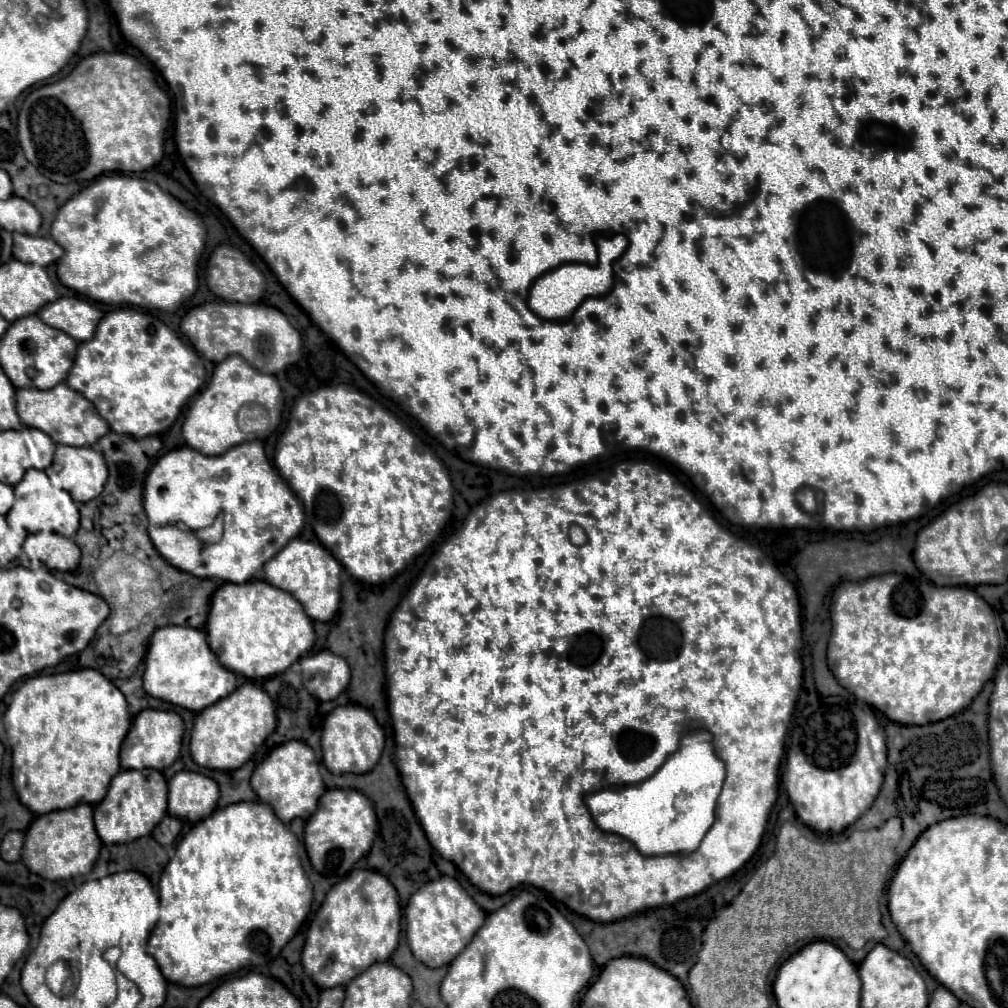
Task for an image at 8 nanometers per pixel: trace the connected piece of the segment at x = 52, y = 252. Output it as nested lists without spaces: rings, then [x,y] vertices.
[[[14,233],[14,259],[20,259],[22,263],[46,267],[46,265],[56,263],[62,253],[64,249],[52,239]]]

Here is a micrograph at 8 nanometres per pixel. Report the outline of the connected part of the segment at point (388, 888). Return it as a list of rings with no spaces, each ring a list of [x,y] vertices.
[[[354,871],[348,879],[328,891],[308,929],[306,945],[302,949],[302,965],[318,987],[346,987],[372,963],[388,961],[398,947],[398,937],[400,905],[396,889],[376,871]]]

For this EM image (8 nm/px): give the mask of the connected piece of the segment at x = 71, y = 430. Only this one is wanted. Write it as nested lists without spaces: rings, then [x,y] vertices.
[[[60,383],[48,391],[34,389],[34,387],[18,389],[16,391],[16,409],[18,409],[20,421],[26,427],[40,429],[40,431],[48,433],[54,443],[62,443],[62,445],[86,447],[110,431],[108,423],[98,415],[98,411],[92,407],[92,403],[84,395],[72,391],[66,383]]]

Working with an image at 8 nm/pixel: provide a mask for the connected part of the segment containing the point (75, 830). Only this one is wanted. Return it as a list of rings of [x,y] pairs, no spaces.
[[[76,805],[64,811],[52,811],[46,815],[38,815],[30,829],[26,831],[26,841],[22,849],[22,861],[26,867],[48,881],[68,881],[72,877],[90,873],[98,853],[100,853],[102,841],[96,835],[94,823],[92,823],[92,805]]]

